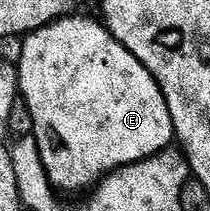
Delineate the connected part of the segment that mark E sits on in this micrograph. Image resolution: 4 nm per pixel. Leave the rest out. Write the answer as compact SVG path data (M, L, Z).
M81 16L63 17L58 21L52 22L51 25L41 27L35 33L24 36L21 41L23 50L19 53L19 61L17 60L19 92L21 100L29 103L29 112L33 114L33 123L35 124L33 136L39 148L41 161L47 172L47 178L51 180L56 190L63 195L66 195L66 193L79 193L82 189L87 188L87 190L90 190L92 187L98 186L99 182L108 173L115 169L120 169L122 165L132 165L138 161L144 161L147 157L162 153L164 149L175 141L175 128L173 127L173 119L169 115L169 107L165 103L165 95L161 91L159 84L153 79L151 72L114 37L102 20L95 19L95 21L90 21L89 18Z

